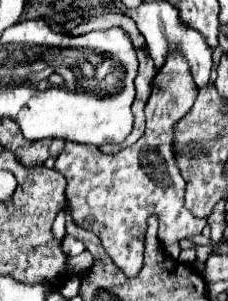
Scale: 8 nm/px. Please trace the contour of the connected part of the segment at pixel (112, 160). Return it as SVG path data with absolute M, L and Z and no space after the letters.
M169 55L165 65L159 69L159 73L153 79L153 91L145 105L145 117L147 127L143 137L127 147L121 149L115 155L103 155L97 147L89 147L83 143L69 143L65 141L65 147L61 155L57 157L55 169L65 175L67 179L67 205L71 209L73 221L79 227L85 227L93 231L101 241L113 263L123 271L125 277L135 277L143 267L143 253L145 253L145 233L147 233L147 219L151 215L159 217L159 241L167 247L173 245L179 239L191 239L201 233L201 229L207 225L207 219L199 219L185 207L185 181L177 169L175 157L173 157L173 125L187 115L187 111L193 107L197 97L197 85L193 83L193 77L189 75L189 65L181 55Z

